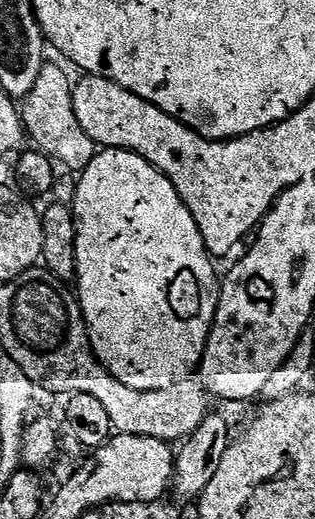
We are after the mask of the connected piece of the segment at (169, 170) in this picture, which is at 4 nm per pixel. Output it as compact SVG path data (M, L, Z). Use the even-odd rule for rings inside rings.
M90 74L80 78L84 79L75 80L72 94L73 113L78 127L90 129L88 139L93 144L100 147L121 147L122 150L141 155L151 167L158 168L174 187L180 187L180 191L184 191L184 199L192 203L196 219L200 219L200 232L204 244L208 246L209 255L215 257L219 251L229 251L230 244L236 243L243 231L254 229L255 219L267 214L272 202L281 196L277 191L252 191L252 187L248 187L248 183L252 183L252 135L239 139L207 139L190 130L185 123L178 122L175 115L162 113L162 109L122 89L122 85L114 81Z

